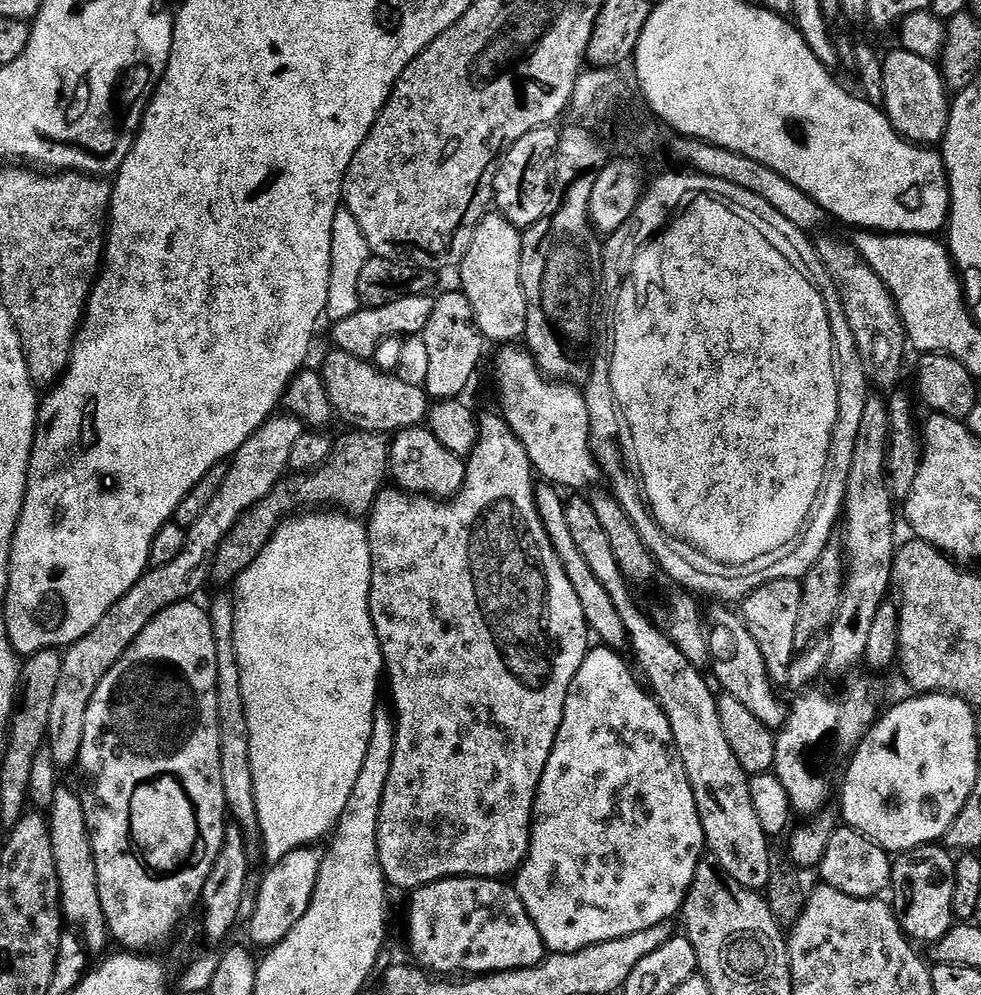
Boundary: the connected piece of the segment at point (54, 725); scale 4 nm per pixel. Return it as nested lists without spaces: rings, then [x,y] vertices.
[[[277,414],[271,420],[267,420],[236,451],[235,456],[231,457],[226,482],[222,482],[222,490],[218,490],[218,494],[214,494],[214,502],[210,502],[210,506],[206,506],[202,518],[198,518],[198,522],[194,522],[194,526],[187,529],[188,541],[186,546],[182,546],[182,554],[178,554],[178,558],[174,558],[174,562],[170,562],[166,566],[149,567],[142,579],[120,601],[114,606],[110,606],[106,618],[102,618],[102,622],[98,622],[98,626],[94,626],[94,630],[90,630],[90,634],[86,634],[86,638],[74,642],[63,653],[62,674],[58,678],[58,690],[54,693],[54,710],[50,710],[50,722],[48,723],[48,740],[57,765],[65,766],[64,764],[70,763],[71,760],[73,763],[74,758],[80,755],[82,725],[86,722],[86,710],[90,698],[94,698],[94,690],[98,690],[98,682],[102,682],[102,678],[106,678],[106,674],[116,665],[118,658],[122,658],[122,654],[126,654],[126,650],[130,650],[130,646],[138,638],[138,634],[142,634],[142,630],[146,630],[146,626],[150,626],[150,622],[154,622],[154,618],[158,618],[158,614],[162,614],[175,604],[191,601],[195,597],[192,595],[202,591],[204,583],[209,583],[212,563],[222,542],[228,537],[230,530],[234,530],[234,526],[239,524],[245,512],[249,512],[258,502],[262,502],[262,498],[266,498],[266,494],[270,494],[274,490],[274,486],[278,486],[278,482],[284,479],[289,471],[290,453],[293,452],[298,438],[302,438],[305,430],[299,420],[295,420],[287,414]]]

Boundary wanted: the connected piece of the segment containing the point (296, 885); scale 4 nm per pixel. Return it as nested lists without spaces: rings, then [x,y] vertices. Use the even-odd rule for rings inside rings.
[[[316,846],[299,848],[267,869],[269,872],[260,880],[256,905],[248,920],[248,936],[258,947],[270,950],[275,944],[282,942],[286,934],[290,934],[290,930],[298,926],[298,921],[306,915],[306,910],[310,910],[314,886],[318,886],[321,855],[321,849]]]

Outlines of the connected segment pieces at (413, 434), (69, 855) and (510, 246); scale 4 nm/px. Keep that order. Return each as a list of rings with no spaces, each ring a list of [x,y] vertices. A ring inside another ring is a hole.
[[[426,426],[407,428],[391,437],[388,467],[395,487],[413,496],[431,496],[433,500],[450,500],[457,496],[466,478],[465,457],[450,454]]]
[[[61,786],[58,794],[54,794],[48,825],[54,846],[54,864],[58,866],[60,879],[60,909],[63,910],[65,921],[69,925],[78,926],[78,931],[83,936],[89,953],[96,954],[110,944],[110,933],[102,910],[98,866],[94,862],[92,832],[88,828],[86,804],[83,804],[68,789],[68,786]]]
[[[489,214],[474,230],[474,242],[470,242],[470,250],[466,250],[464,260],[458,265],[460,284],[466,299],[474,310],[476,325],[485,341],[496,343],[496,346],[508,346],[525,335],[528,330],[528,307],[526,294],[522,290],[522,246],[526,243],[521,229],[516,228],[505,217],[499,214]]]

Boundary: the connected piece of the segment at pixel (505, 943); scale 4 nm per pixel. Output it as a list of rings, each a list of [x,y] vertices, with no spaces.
[[[455,876],[449,880],[439,880],[433,884],[427,884],[415,889],[411,893],[412,901],[408,904],[408,948],[417,965],[429,974],[435,974],[440,978],[467,978],[470,976],[489,976],[492,972],[505,972],[506,970],[522,970],[532,968],[538,962],[542,962],[546,955],[546,949],[542,938],[538,934],[538,926],[530,918],[522,898],[517,894],[511,883],[500,878],[485,878],[482,876]]]

